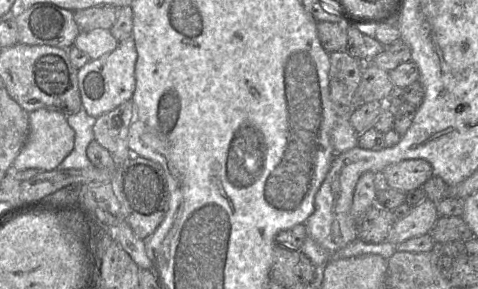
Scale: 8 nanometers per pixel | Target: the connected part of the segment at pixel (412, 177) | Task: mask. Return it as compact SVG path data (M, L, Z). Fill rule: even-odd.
M405 159L388 165L384 170L388 186L407 193L432 177L433 169L424 159Z

